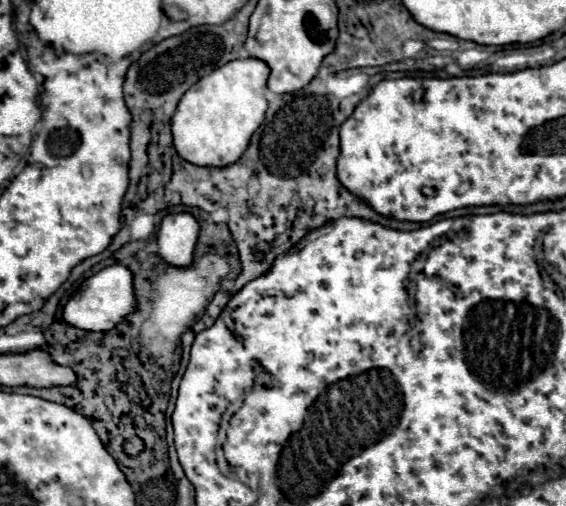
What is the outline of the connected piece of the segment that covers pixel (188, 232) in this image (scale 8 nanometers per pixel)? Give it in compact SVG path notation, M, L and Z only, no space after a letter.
M188 212L166 214L156 234L156 246L162 260L172 266L190 266L198 240L198 222Z

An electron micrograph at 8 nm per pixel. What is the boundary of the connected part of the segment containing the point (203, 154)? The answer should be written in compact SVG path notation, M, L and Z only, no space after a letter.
M256 58L232 60L208 76L200 78L180 98L170 118L174 148L190 164L196 166L228 166L234 164L248 148L248 140L264 122L268 102L264 98L268 80L268 64Z

